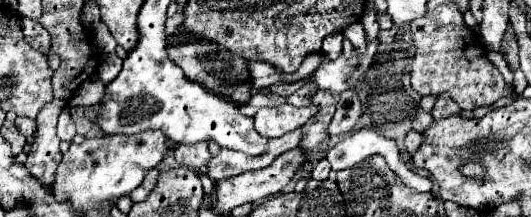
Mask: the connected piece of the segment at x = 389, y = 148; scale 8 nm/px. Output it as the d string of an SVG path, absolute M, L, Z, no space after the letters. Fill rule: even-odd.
M356 128L346 138L342 138L334 148L328 150L326 160L330 162L332 170L344 170L352 168L354 164L362 162L364 158L372 154L382 154L388 162L388 166L400 176L400 180L416 190L416 192L430 192L432 182L426 176L416 174L406 166L406 162L400 158L400 150L392 138L384 138L376 134L370 128Z

